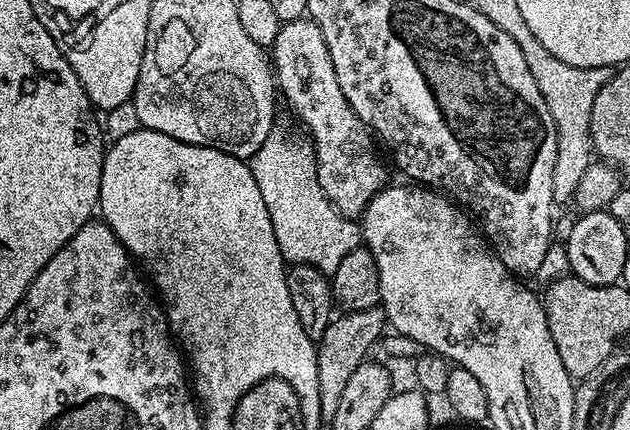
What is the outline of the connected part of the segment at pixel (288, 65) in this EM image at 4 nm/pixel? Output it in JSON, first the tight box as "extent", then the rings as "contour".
{"extent":[271,17,386,215],"contour":[[[302,17],[282,24],[271,48],[271,66],[280,94],[281,91],[285,94],[290,109],[309,130],[323,193],[341,215],[364,215],[365,206],[386,186],[385,167],[373,148],[374,136],[355,109],[351,109],[347,97],[343,97],[343,89],[339,89],[339,77],[335,77],[331,53],[327,53],[327,41],[312,19]]]}

